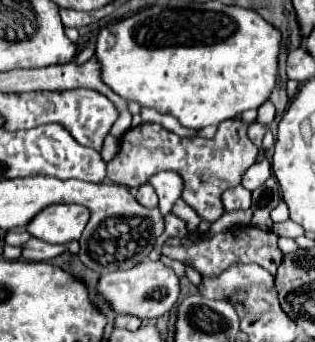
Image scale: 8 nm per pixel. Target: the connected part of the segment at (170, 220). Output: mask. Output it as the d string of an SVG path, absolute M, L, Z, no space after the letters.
M169 213L165 216L165 230L163 234L155 240L154 250L160 252L162 246L172 237L178 237L182 239L188 234L186 230L186 223L180 220L177 216Z

